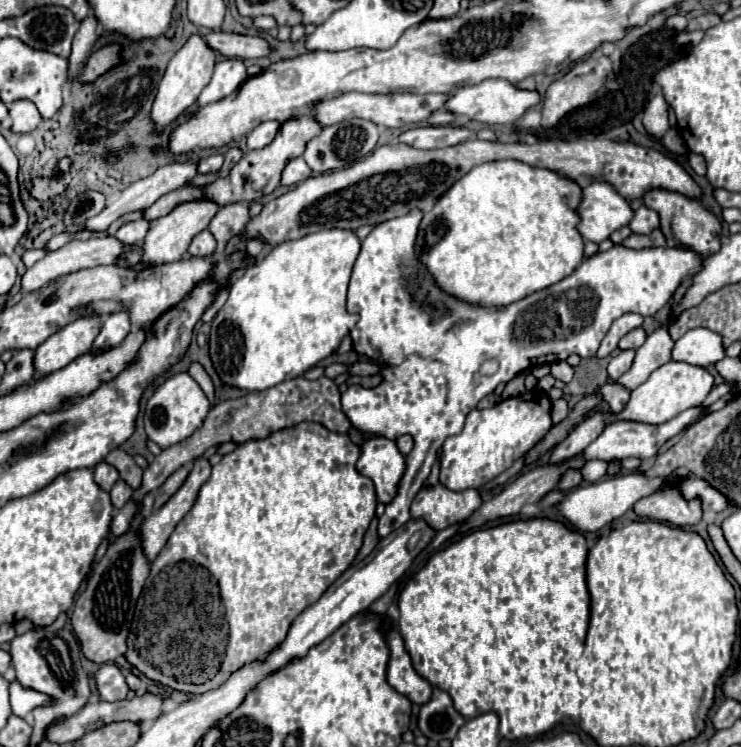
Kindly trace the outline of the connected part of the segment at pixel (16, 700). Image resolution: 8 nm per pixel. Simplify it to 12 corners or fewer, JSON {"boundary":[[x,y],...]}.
{"boundary":[[10,677],[12,713],[24,719],[54,699]]}

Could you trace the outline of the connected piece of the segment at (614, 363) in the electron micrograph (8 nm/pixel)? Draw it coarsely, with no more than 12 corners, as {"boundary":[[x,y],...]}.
{"boundary":[[620,351],[608,363],[610,379],[618,379],[632,365],[634,351]]}

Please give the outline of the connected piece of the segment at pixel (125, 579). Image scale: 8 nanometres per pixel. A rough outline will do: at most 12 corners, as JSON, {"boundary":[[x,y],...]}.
{"boundary":[[136,527],[118,537],[76,599],[86,659],[124,655],[150,563]]}

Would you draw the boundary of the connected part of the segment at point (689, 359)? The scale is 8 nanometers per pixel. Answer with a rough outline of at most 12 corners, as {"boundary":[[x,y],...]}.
{"boundary":[[704,327],[682,335],[672,361],[698,367],[724,359],[722,337]]}

